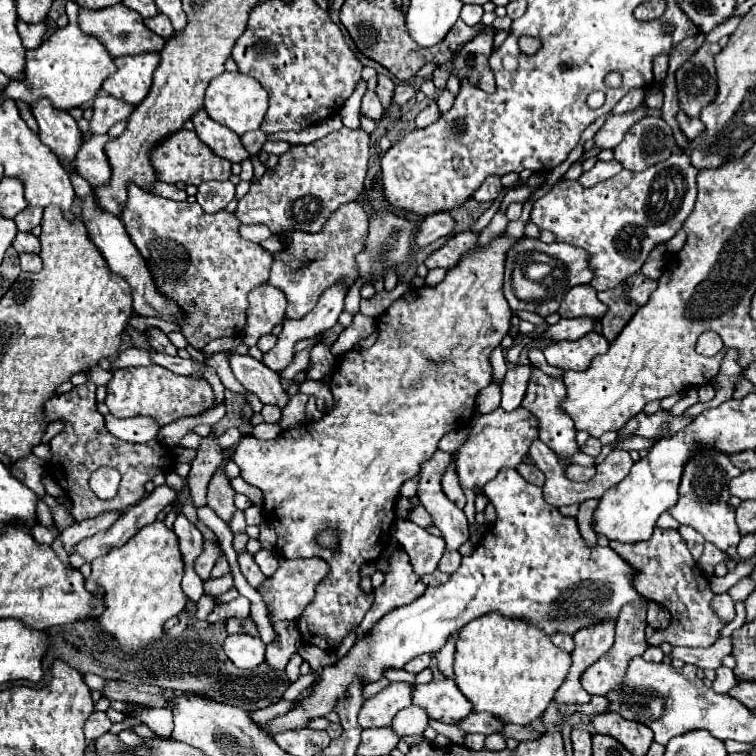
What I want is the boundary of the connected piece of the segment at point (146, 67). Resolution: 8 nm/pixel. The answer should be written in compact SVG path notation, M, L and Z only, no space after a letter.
M143 53L115 59L117 71L109 79L105 79L103 91L131 105L139 105L153 85L153 73L159 67L159 61L159 53Z

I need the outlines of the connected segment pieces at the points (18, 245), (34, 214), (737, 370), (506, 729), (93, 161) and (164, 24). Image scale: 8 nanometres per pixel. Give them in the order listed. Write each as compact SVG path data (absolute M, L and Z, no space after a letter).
M17 233L15 241L13 241L13 247L15 247L19 253L39 254L41 250L39 238L35 237L33 233Z
M29 205L13 221L15 221L15 225L17 225L19 231L31 231L33 227L37 227L41 223L41 217L43 217L43 209Z
M731 349L731 351L727 351L727 357L725 357L725 361L721 363L721 375L741 375L741 367L739 367L739 363L737 363L737 353Z
M503 725L503 729L499 731L499 735L505 737L505 739L517 739L517 741L539 737L539 733L533 731L531 727L519 727L519 725Z
M91 135L75 157L75 171L81 177L87 177L91 185L107 185L111 181L111 165L105 155L105 145L109 143L109 135Z
M159 13L157 17L151 17L151 19L145 19L145 25L153 31L153 33L157 33L157 35L161 35L161 37L165 37L165 39L169 39L171 35L173 35L173 27L171 27L171 21L163 15L163 13Z

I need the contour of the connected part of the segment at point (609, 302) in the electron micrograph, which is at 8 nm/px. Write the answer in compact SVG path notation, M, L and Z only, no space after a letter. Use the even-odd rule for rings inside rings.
M633 273L631 277L627 277L623 285L599 293L599 299L609 307L609 311L601 319L603 337L607 341L613 341L619 335L619 331L627 325L635 311L647 303L655 287L657 287L655 279L649 279L643 273Z

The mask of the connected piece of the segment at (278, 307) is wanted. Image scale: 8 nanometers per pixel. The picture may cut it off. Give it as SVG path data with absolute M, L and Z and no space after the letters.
M269 281L257 285L249 293L249 309L247 309L247 325L243 329L243 343L253 347L259 337L271 333L271 329L285 319L287 297L283 297L281 289L275 289Z

